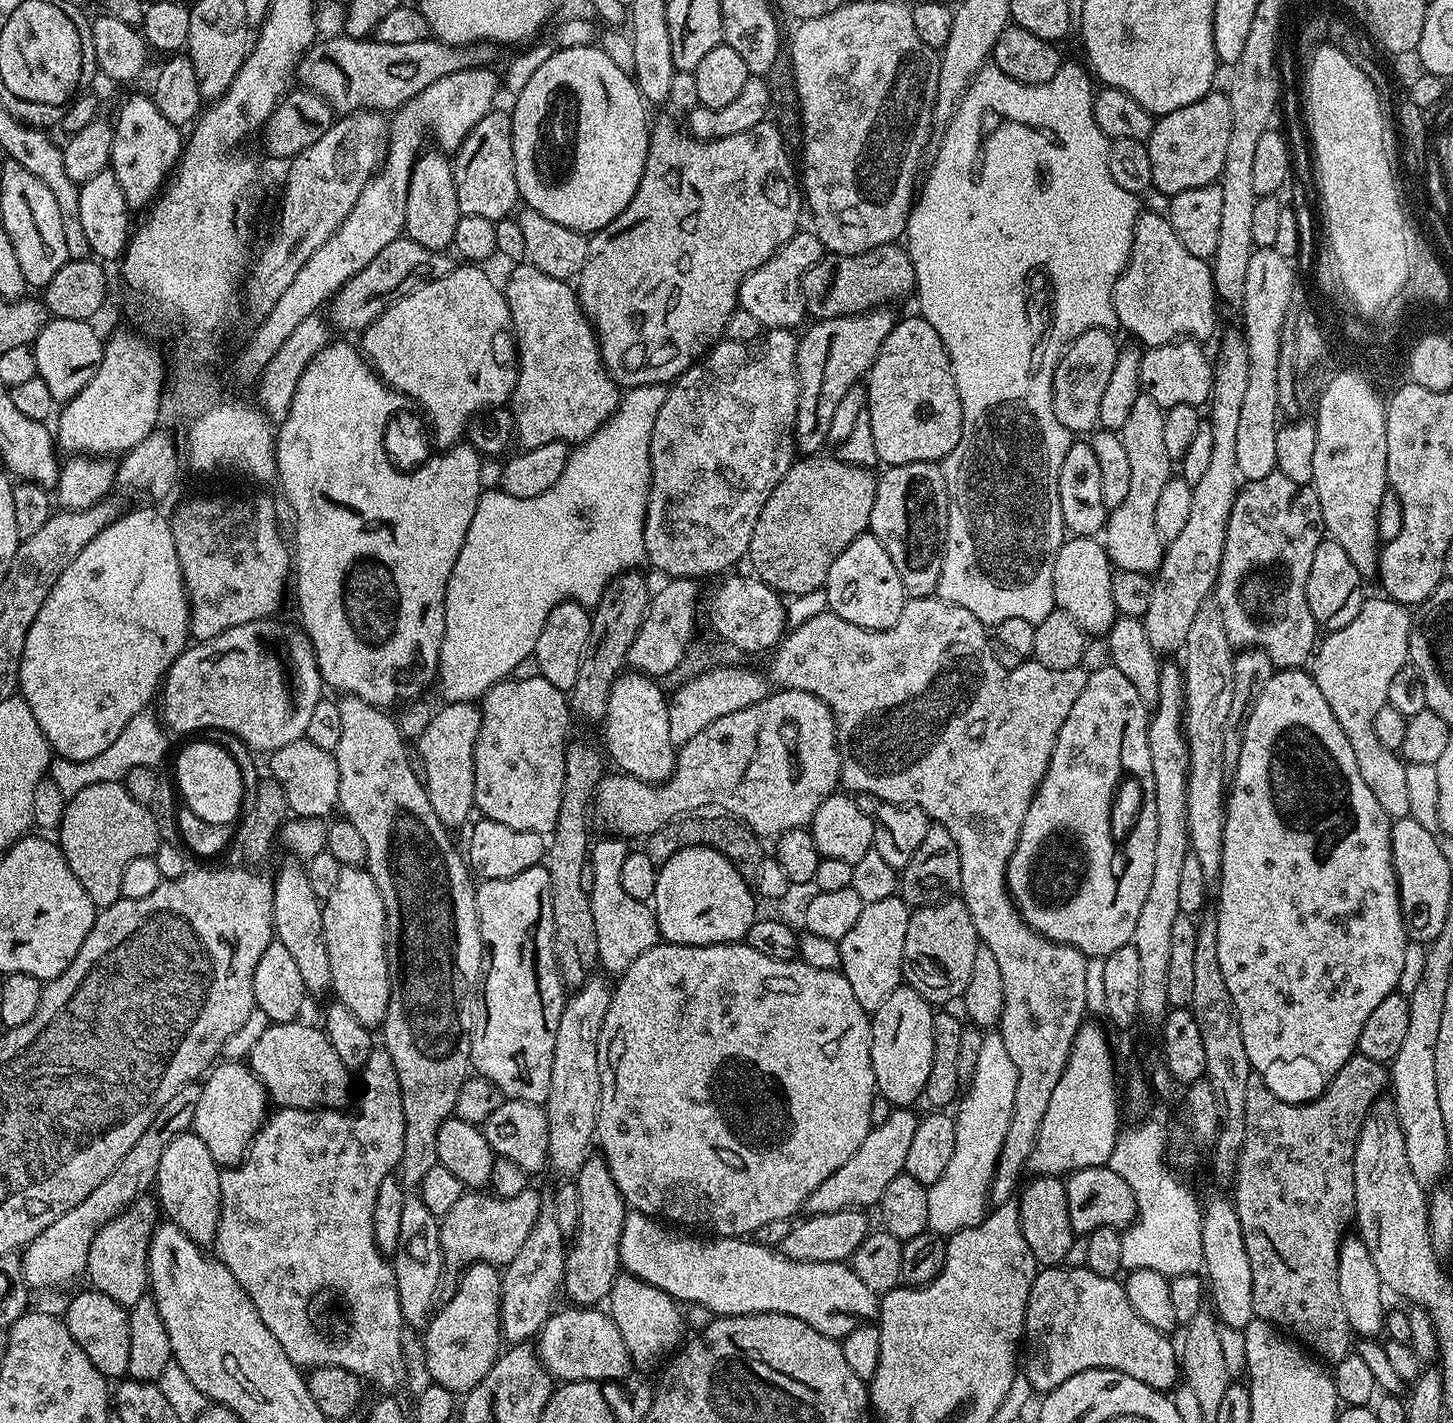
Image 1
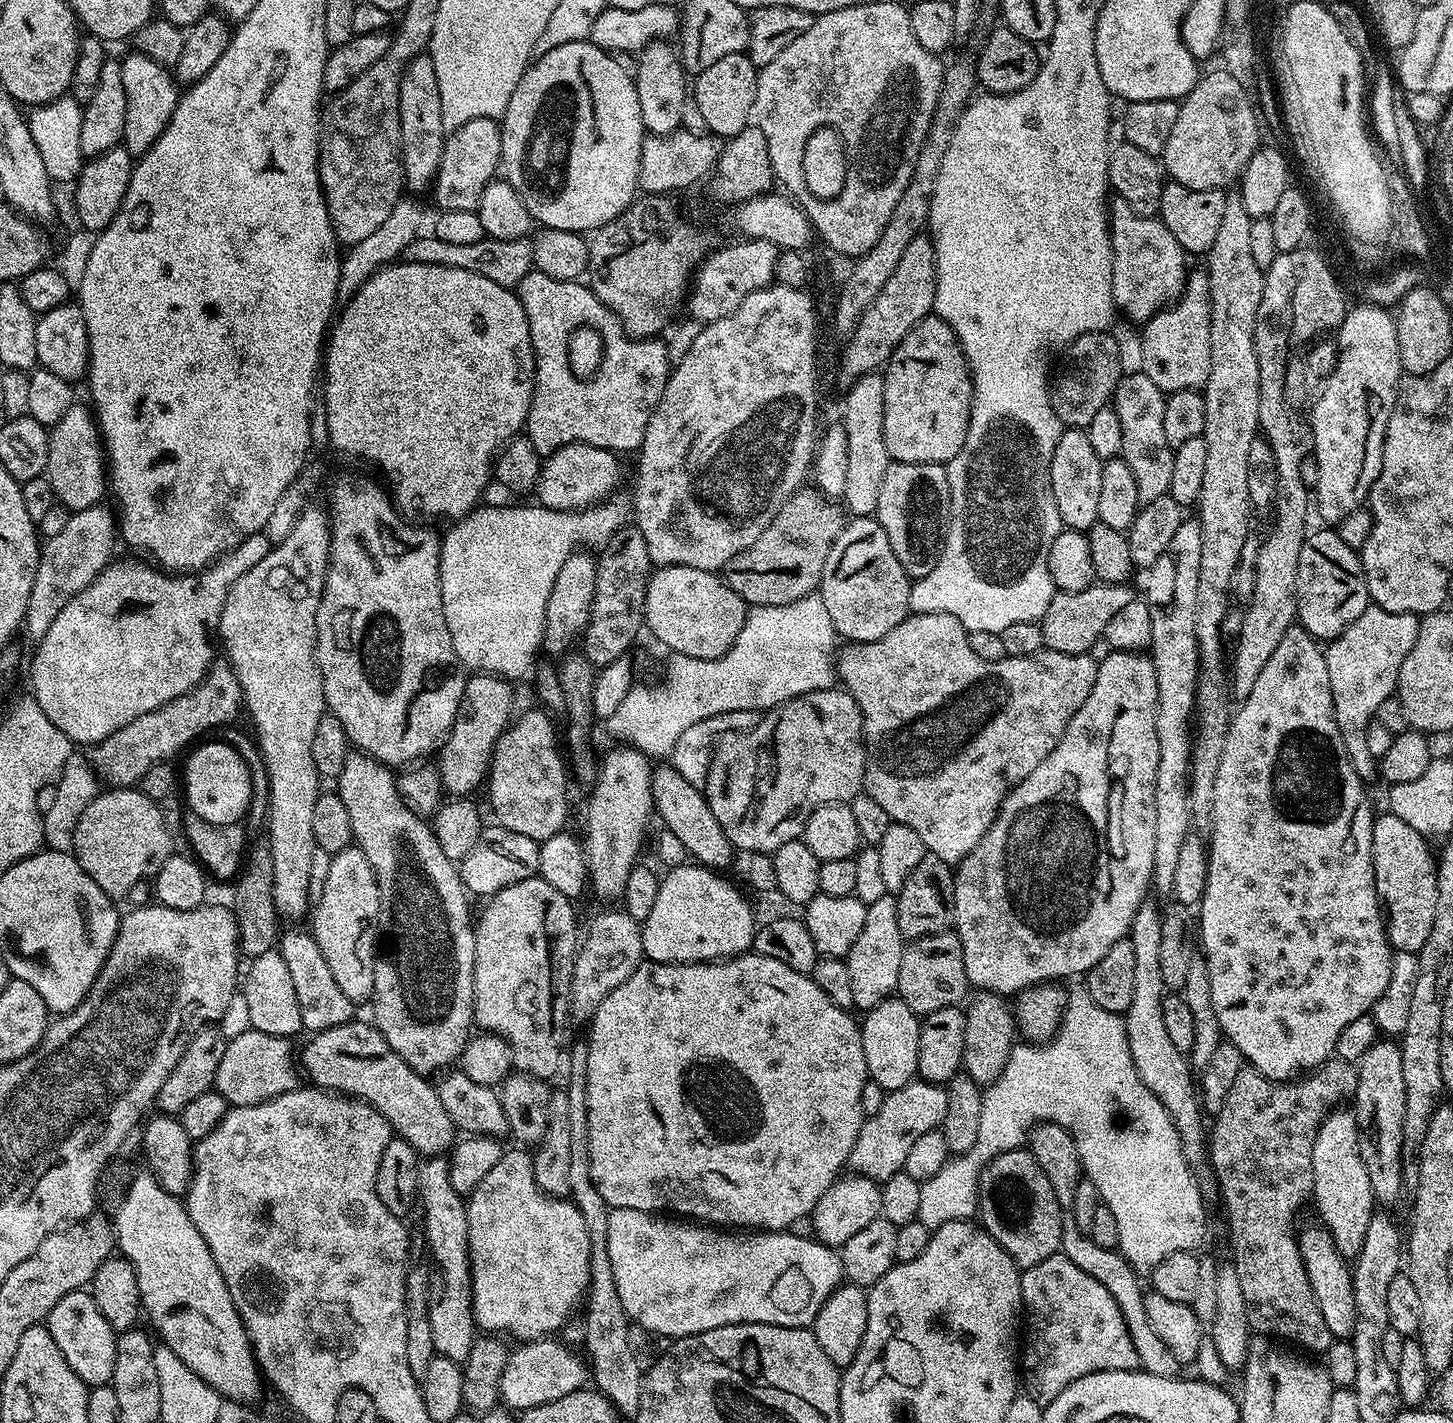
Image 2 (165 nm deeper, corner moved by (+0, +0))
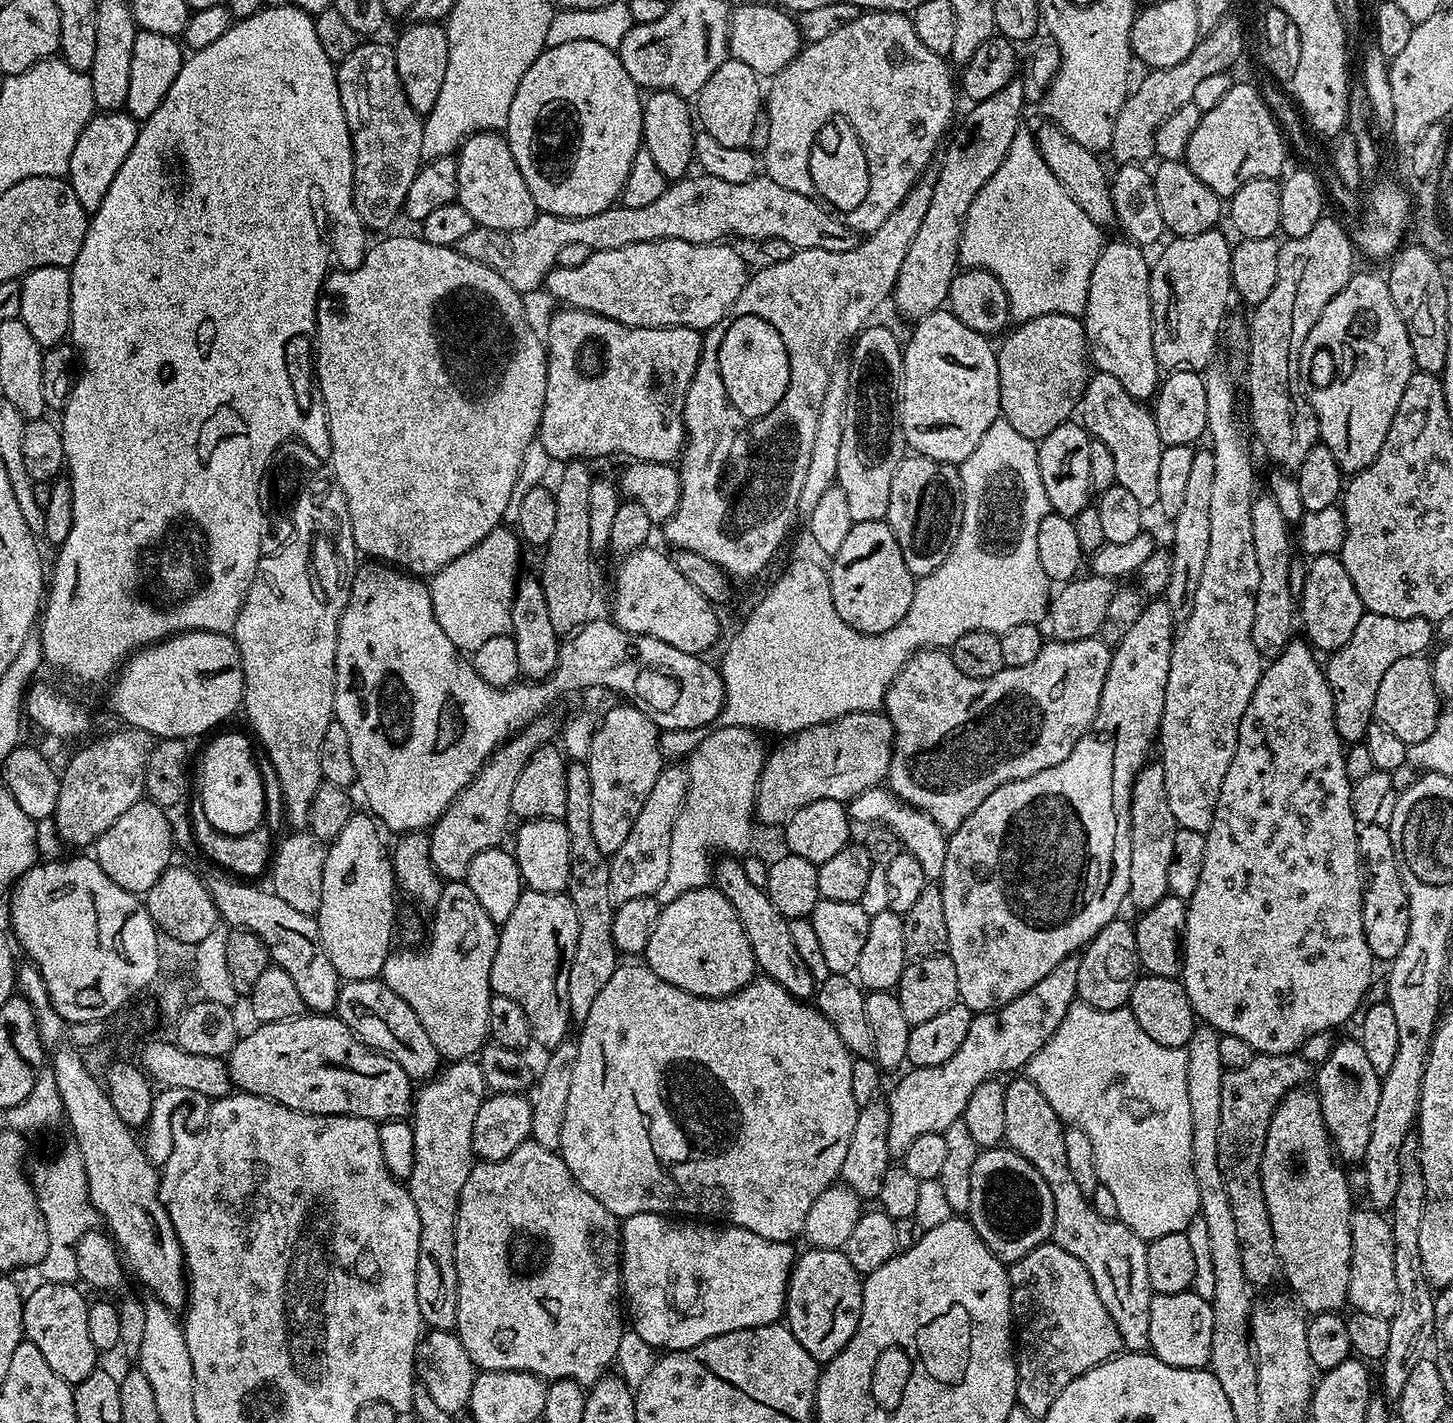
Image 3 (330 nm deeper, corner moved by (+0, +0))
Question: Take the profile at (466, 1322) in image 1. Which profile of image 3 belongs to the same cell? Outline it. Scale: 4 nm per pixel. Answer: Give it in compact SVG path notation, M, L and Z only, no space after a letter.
M471 1059L457 1060L419 1085L410 1113L414 1130L414 1170L406 1187L410 1198L414 1198L414 1210L418 1210L420 1223L416 1267L418 1310L421 1321L437 1332L453 1331L458 1322L456 1219L462 1186L466 1186L474 1163L474 1118L478 1118L478 1106L482 1106L485 1099L486 1087L479 1063Z

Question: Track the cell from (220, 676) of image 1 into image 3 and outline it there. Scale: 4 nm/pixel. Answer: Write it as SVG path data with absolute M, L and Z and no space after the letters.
M125 727L123 731L112 732L78 749L62 768L54 821L65 845L77 844L80 850L87 849L84 848L87 844L88 847L95 845L99 836L106 834L106 830L145 795L146 762L152 753L154 738L137 728Z

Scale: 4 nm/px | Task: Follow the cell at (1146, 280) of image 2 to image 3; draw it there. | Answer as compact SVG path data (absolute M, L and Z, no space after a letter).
M1044 122L1040 129L1035 129L1034 135L1046 166L1050 166L1054 178L1058 178L1058 182L1066 186L1070 198L1074 198L1074 202L1078 202L1078 206L1086 210L1086 218L1090 218L1090 222L1101 226L1115 225L1116 215L1114 214L1110 176L1107 171L1104 173L1104 168L1100 165L1101 157L1097 153L1086 150L1086 146L1078 146L1078 142L1070 138L1070 134L1066 134L1051 122Z

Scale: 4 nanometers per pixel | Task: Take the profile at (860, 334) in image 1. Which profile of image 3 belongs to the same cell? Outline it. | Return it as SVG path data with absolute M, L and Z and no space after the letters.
M1012 79L1002 86L1002 90L998 90L998 94L975 101L952 141L951 138L947 141L949 144L944 152L944 161L938 164L934 198L930 198L926 218L922 218L922 226L918 226L918 234L914 234L910 250L906 250L902 270L898 270L896 287L890 297L891 303L896 303L897 310L909 322L918 321L926 314L945 307L952 279L960 264L960 235L970 202L994 174L994 170L1002 166L1010 150L1010 142L1021 131L1020 115L1024 112L1024 84L1021 80Z

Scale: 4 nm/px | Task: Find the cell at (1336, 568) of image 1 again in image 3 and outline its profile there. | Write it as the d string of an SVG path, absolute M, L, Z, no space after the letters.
M1339 555L1313 556L1307 563L1308 573L1303 573L1302 576L1304 589L1298 597L1298 620L1302 628L1304 624L1303 635L1307 643L1321 653L1324 651L1324 654L1331 654L1350 642L1350 634L1354 634L1354 626L1358 626L1366 609L1358 598L1358 590L1354 590L1354 582L1350 582L1350 574L1346 574L1346 566Z

